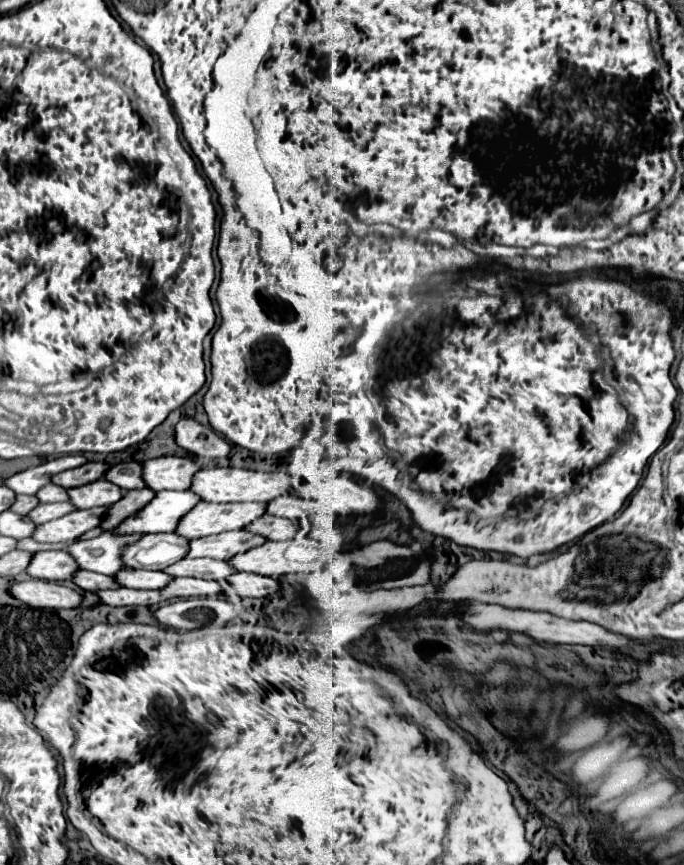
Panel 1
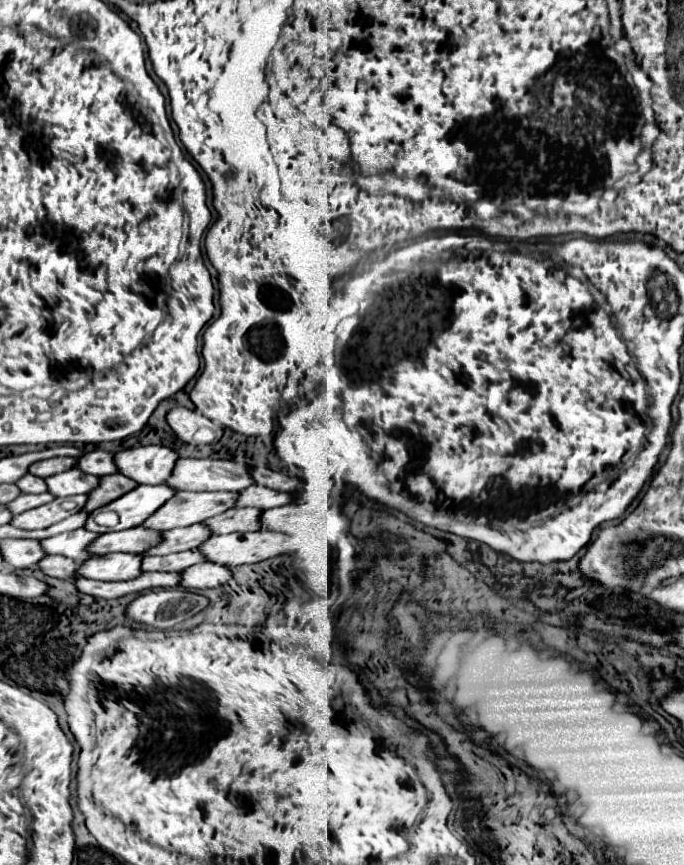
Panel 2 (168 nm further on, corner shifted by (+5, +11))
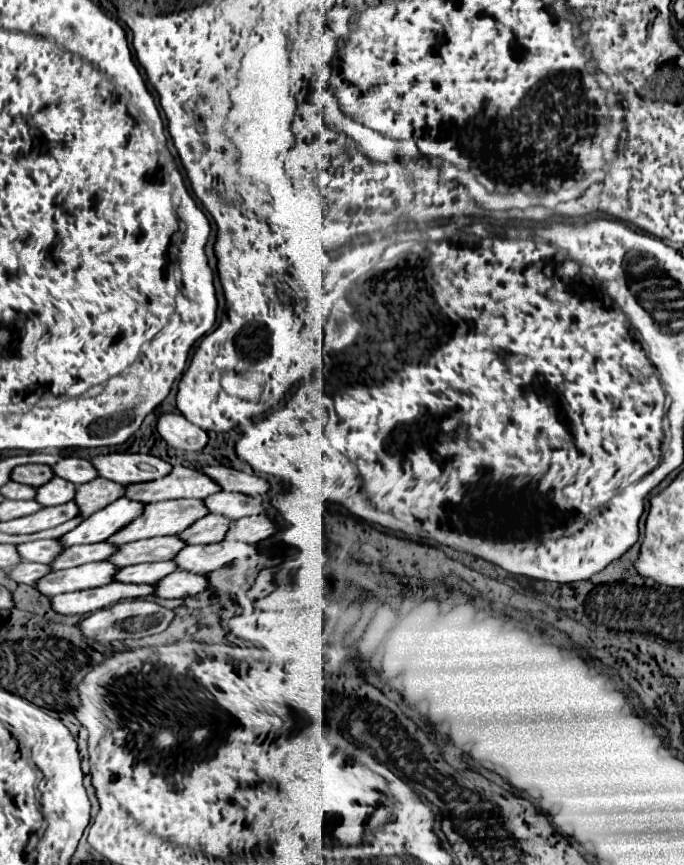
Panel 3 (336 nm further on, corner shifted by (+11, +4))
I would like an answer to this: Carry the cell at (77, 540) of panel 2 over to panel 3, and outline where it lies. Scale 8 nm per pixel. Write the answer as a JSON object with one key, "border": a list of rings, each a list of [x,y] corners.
{"border":[[[40,539],[40,541],[30,541],[22,543],[16,547],[22,561],[36,561],[36,563],[50,563],[64,547],[56,539]]]}

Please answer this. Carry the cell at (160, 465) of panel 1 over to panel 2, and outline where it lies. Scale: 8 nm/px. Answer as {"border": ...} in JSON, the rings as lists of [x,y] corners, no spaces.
{"border":[[[140,446],[114,456],[118,472],[138,484],[162,484],[170,478],[178,454],[166,446]]]}

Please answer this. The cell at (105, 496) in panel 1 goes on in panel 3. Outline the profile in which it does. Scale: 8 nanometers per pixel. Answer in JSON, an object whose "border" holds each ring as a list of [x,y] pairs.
{"border":[[[52,477],[46,485],[36,489],[36,501],[42,503],[42,507],[68,503],[74,499],[74,495],[76,495],[76,485],[60,477]]]}

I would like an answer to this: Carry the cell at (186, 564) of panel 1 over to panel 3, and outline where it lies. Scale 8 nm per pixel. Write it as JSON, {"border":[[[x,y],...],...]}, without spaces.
{"border":[[[160,561],[160,563],[148,563],[148,565],[132,565],[132,567],[120,567],[114,575],[114,581],[120,583],[148,583],[154,585],[168,573],[176,571],[174,561]]]}

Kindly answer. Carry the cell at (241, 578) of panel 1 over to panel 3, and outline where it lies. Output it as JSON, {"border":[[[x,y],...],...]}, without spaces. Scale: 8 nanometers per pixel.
{"border":[[[174,571],[172,575],[166,575],[156,583],[154,597],[162,599],[174,599],[174,597],[186,597],[186,595],[196,595],[208,587],[206,577],[196,575],[196,573],[186,573],[186,571]]]}

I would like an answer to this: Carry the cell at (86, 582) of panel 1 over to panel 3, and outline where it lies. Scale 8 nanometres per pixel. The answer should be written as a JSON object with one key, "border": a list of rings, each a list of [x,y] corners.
{"border":[[[22,561],[14,569],[10,567],[6,573],[16,583],[32,585],[32,583],[36,583],[36,579],[42,579],[46,573],[50,573],[50,567],[48,565],[42,565],[42,563],[26,563],[26,561]]]}

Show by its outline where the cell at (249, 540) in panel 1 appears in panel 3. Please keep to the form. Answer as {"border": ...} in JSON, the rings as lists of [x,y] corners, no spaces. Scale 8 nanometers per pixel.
{"border":[[[152,537],[136,543],[126,543],[108,559],[116,567],[152,563],[152,561],[170,561],[186,543],[178,537]]]}

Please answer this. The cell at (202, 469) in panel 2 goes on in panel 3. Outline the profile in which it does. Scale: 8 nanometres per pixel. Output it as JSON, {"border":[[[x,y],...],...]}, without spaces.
{"border":[[[174,467],[168,477],[160,477],[156,481],[132,483],[126,485],[124,497],[138,503],[154,503],[154,501],[168,501],[168,499],[206,499],[212,493],[218,493],[220,487],[190,467]]]}

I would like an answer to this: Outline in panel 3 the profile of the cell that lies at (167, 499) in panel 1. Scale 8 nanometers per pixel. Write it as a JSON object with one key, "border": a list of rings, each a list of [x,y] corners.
{"border":[[[120,497],[114,503],[110,503],[108,507],[104,507],[100,513],[86,517],[76,529],[62,535],[58,541],[64,543],[64,547],[106,541],[110,535],[114,535],[114,531],[118,531],[126,523],[134,521],[136,515],[142,513],[142,507],[144,505],[140,505],[136,501],[128,501],[126,497]]]}

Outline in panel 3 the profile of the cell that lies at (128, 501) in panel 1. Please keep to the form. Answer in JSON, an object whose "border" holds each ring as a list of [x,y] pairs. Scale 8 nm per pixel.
{"border":[[[96,477],[84,485],[78,485],[74,503],[80,509],[80,517],[86,519],[92,513],[100,511],[102,507],[110,505],[112,501],[120,499],[124,495],[124,487],[120,483],[108,481],[104,477]]]}

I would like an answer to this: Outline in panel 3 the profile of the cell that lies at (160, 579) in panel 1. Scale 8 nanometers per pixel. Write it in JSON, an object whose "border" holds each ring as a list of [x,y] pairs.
{"border":[[[108,561],[86,563],[76,569],[50,571],[34,587],[46,597],[54,597],[68,591],[82,591],[82,589],[100,587],[104,583],[112,583],[114,573],[116,573],[116,567],[112,567],[112,563]]]}

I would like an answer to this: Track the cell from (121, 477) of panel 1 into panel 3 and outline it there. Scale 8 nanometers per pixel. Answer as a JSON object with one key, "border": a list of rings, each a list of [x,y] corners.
{"border":[[[64,457],[52,469],[58,477],[64,477],[74,485],[88,483],[90,479],[94,479],[98,475],[96,469],[92,467],[92,463],[86,459],[80,459],[80,457]]]}

